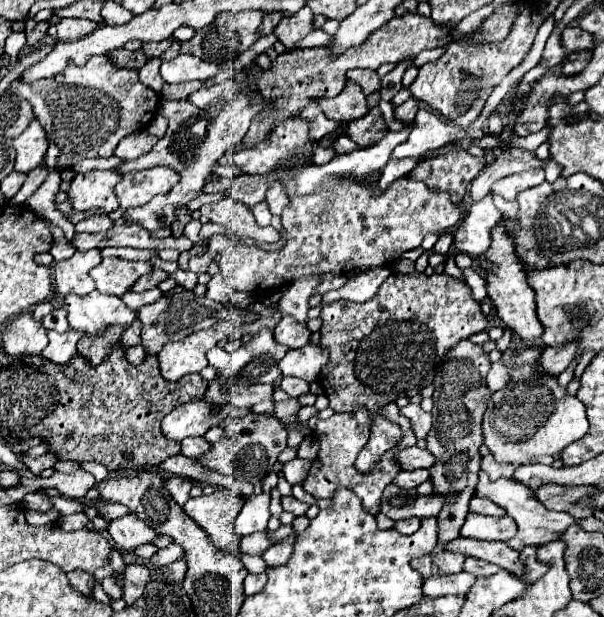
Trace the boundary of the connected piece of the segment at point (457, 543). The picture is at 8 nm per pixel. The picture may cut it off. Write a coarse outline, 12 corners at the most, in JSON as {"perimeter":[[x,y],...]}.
{"perimeter":[[456,538],[446,550],[492,562],[524,576],[520,552],[506,542]]}

